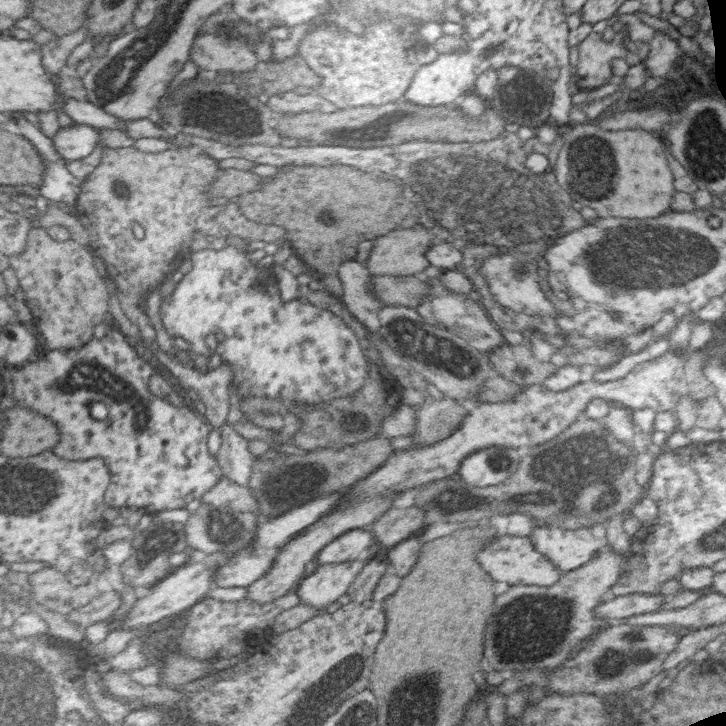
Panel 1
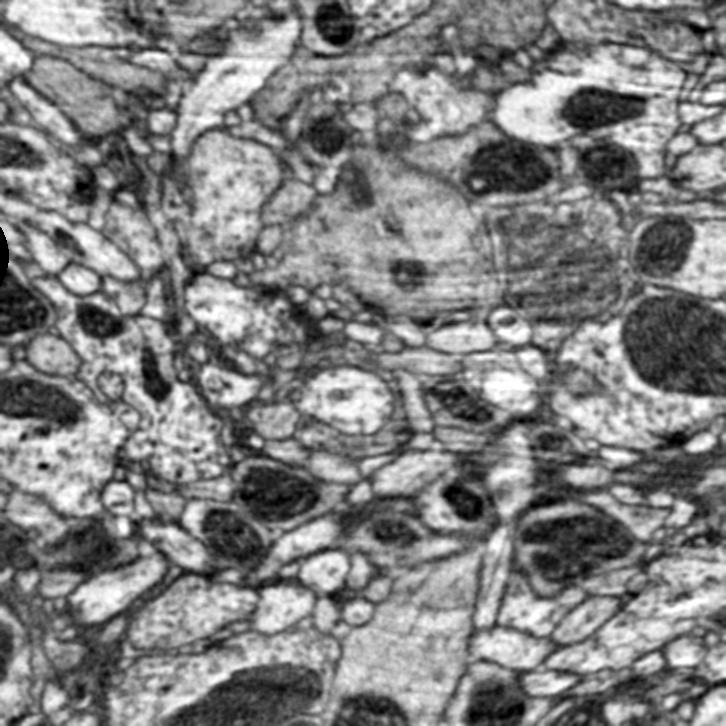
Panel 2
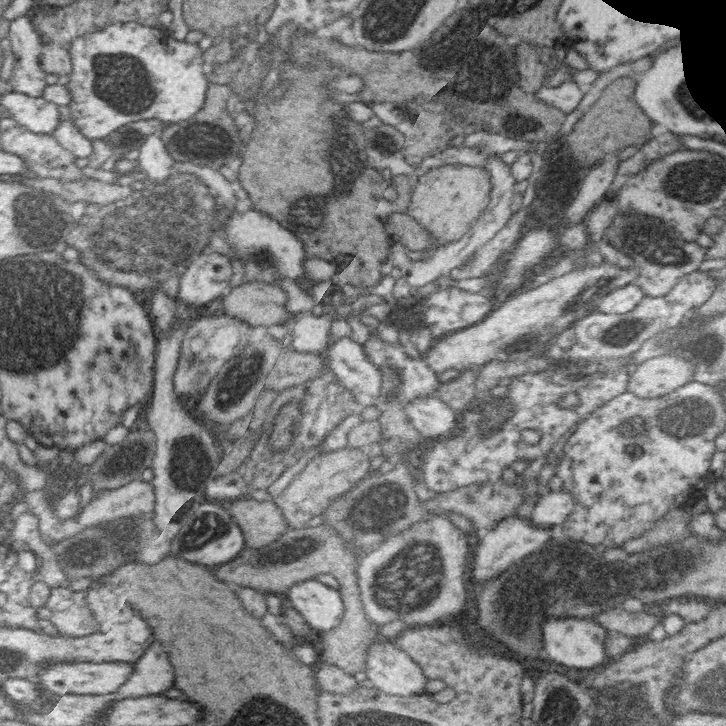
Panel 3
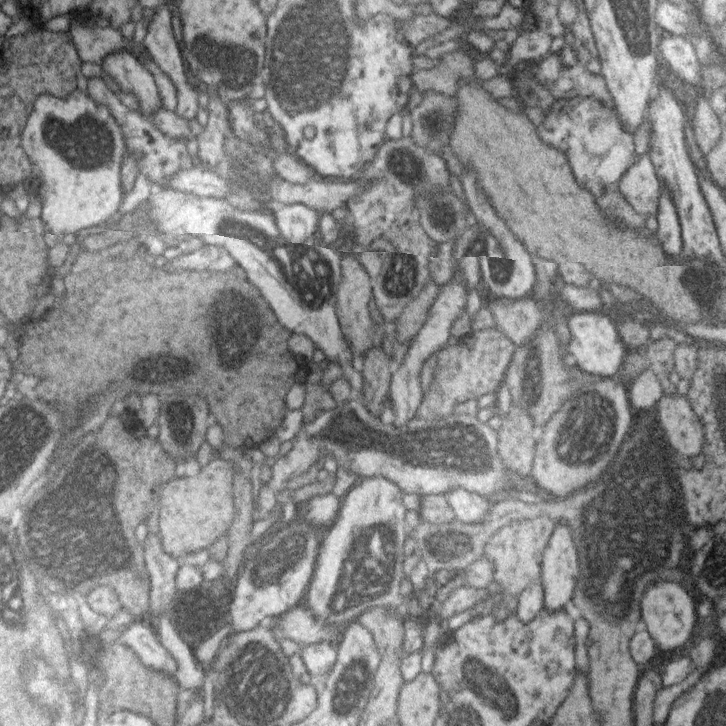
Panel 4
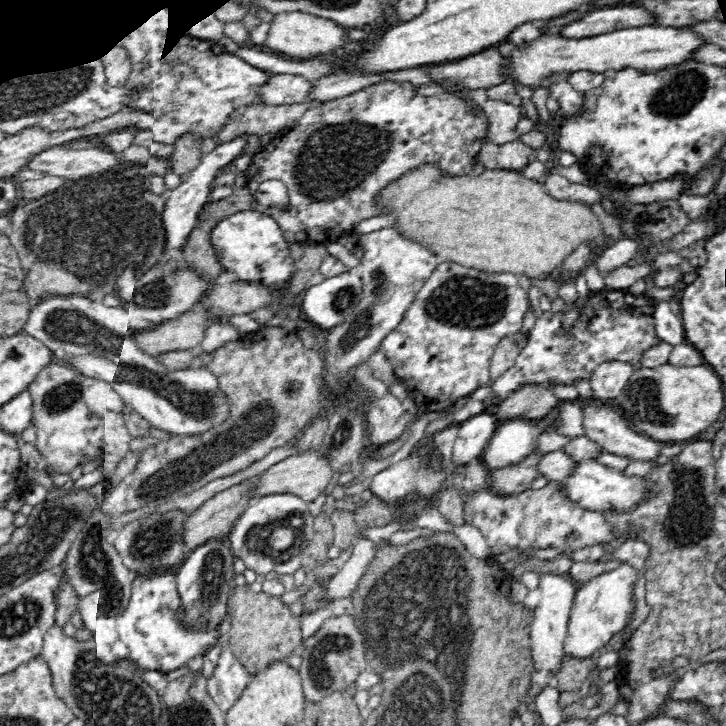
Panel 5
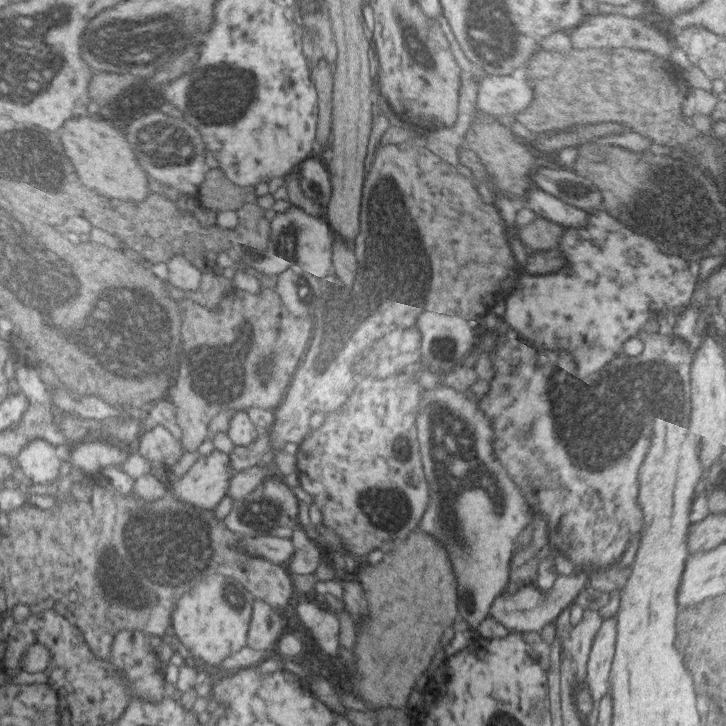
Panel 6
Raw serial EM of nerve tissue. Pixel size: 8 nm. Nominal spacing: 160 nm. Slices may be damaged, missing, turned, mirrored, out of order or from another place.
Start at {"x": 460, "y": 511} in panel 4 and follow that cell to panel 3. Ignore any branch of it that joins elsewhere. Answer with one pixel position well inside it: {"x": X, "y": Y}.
{"x": 427, "y": 415}

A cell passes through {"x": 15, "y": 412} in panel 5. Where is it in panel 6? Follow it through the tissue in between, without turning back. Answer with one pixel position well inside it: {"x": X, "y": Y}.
{"x": 428, "y": 1}

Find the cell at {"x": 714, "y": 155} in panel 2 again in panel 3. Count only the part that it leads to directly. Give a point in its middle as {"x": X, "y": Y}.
{"x": 46, "y": 160}

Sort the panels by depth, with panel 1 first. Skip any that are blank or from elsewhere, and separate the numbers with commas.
1, 2, 3, 4, 5, 6

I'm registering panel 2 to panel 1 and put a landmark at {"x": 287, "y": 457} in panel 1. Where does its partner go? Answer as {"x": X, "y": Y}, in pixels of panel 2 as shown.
{"x": 289, "y": 473}

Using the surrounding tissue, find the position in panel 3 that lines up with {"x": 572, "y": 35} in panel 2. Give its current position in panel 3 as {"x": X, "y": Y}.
{"x": 157, "y": 14}

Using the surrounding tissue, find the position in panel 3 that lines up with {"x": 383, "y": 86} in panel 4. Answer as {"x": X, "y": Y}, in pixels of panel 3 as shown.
{"x": 74, "y": 406}

